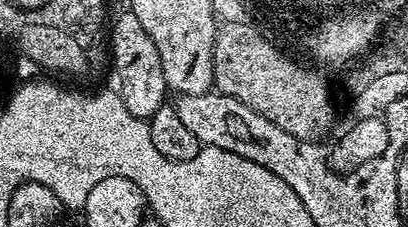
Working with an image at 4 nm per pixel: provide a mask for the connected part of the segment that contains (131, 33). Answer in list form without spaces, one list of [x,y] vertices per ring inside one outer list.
[[[133,17],[118,19],[114,23],[114,32],[108,35],[108,67],[110,63],[110,83],[108,89],[124,101],[124,109],[134,119],[148,121],[160,109],[168,98],[166,82],[160,65],[156,45],[148,33],[144,33],[144,25]]]

